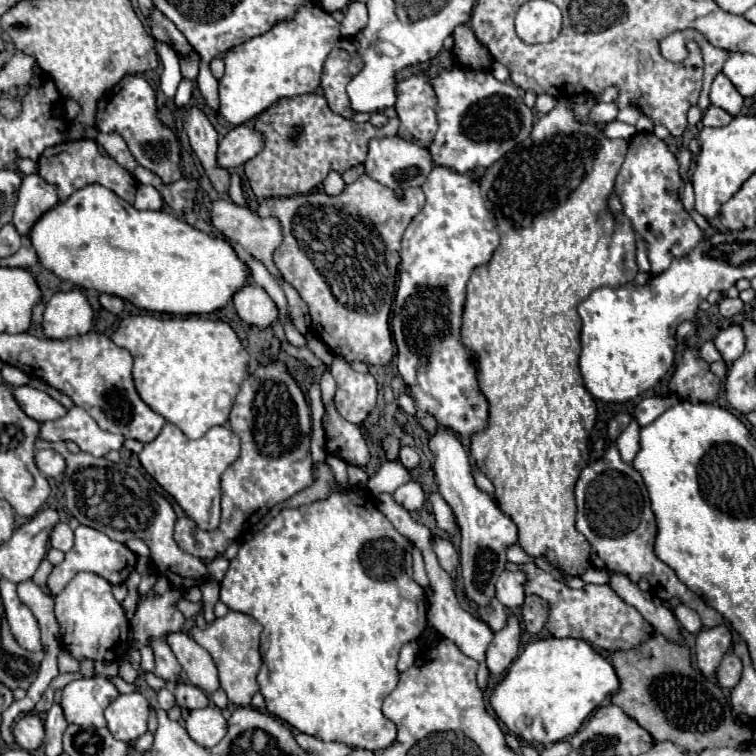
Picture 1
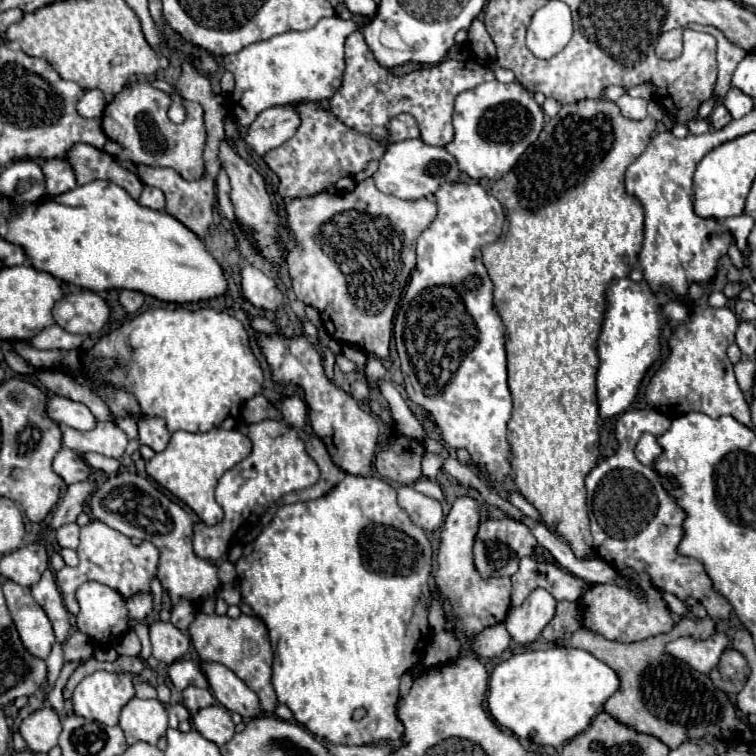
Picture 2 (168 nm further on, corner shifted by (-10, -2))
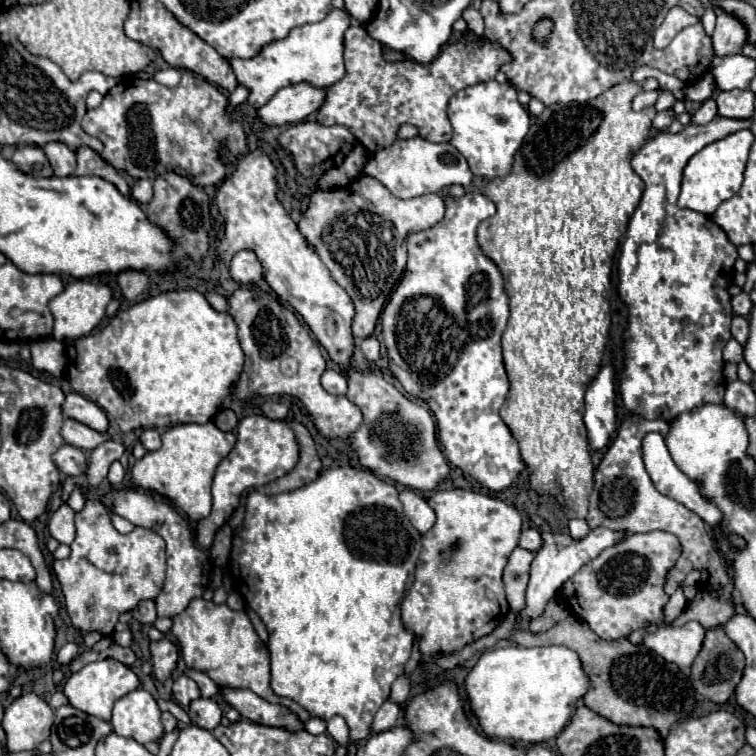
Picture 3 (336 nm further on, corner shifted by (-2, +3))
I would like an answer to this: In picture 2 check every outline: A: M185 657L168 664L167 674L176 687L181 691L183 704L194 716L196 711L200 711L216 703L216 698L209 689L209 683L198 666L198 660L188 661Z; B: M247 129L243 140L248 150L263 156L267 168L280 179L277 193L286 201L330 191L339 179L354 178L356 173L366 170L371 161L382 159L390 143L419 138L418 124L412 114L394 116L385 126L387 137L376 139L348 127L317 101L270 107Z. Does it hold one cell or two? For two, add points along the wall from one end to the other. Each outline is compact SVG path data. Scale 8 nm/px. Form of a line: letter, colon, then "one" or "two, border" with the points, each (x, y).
A: two, border (208, 688), (188, 685), (181, 691)
B: two, border (295, 104), (294, 109), (299, 118), (299, 123), (293, 134), (263, 156)

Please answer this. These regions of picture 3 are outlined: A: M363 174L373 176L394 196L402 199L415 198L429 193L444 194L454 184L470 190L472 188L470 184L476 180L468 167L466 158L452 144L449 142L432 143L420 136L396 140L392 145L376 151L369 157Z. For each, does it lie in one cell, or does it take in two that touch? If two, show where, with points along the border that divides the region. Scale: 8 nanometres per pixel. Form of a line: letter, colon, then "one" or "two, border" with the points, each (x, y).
A: one

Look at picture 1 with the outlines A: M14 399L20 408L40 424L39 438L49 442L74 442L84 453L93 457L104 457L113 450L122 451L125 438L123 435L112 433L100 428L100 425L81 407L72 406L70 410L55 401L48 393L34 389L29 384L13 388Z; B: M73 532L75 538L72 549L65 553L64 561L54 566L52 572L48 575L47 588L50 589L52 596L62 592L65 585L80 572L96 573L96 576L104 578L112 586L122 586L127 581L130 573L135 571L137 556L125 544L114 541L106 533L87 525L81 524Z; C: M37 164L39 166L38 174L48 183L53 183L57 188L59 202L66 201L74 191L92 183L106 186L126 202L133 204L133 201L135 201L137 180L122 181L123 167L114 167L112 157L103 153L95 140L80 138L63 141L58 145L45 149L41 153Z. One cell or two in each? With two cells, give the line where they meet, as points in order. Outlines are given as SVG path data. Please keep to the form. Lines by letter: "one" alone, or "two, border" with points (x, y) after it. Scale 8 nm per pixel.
A: two, border (67, 410), (61, 417), (57, 417), (54, 420), (46, 420), (41, 424)
B: one
C: one

